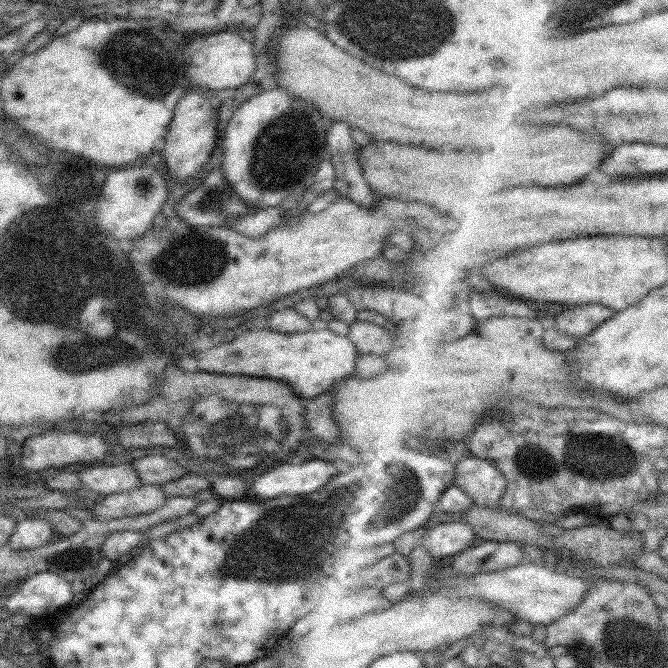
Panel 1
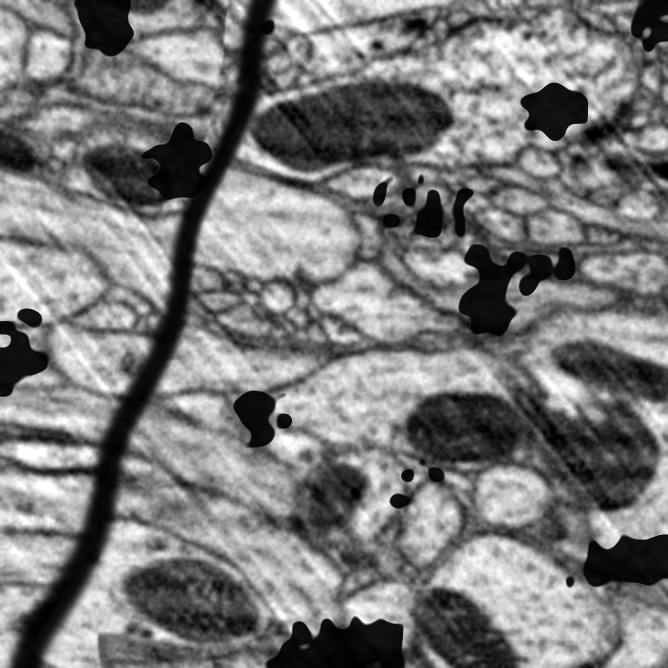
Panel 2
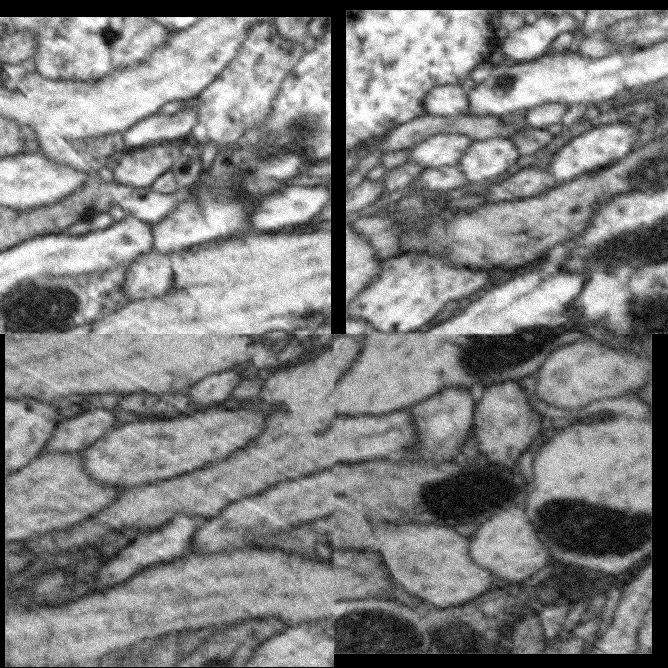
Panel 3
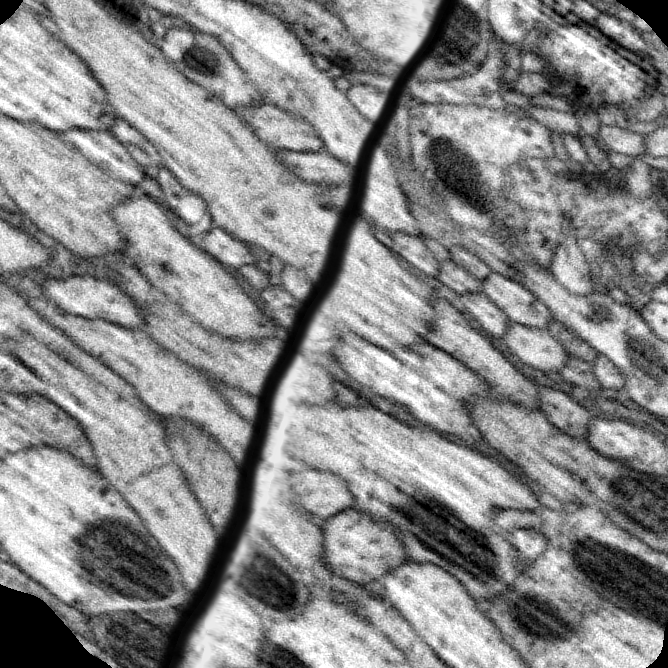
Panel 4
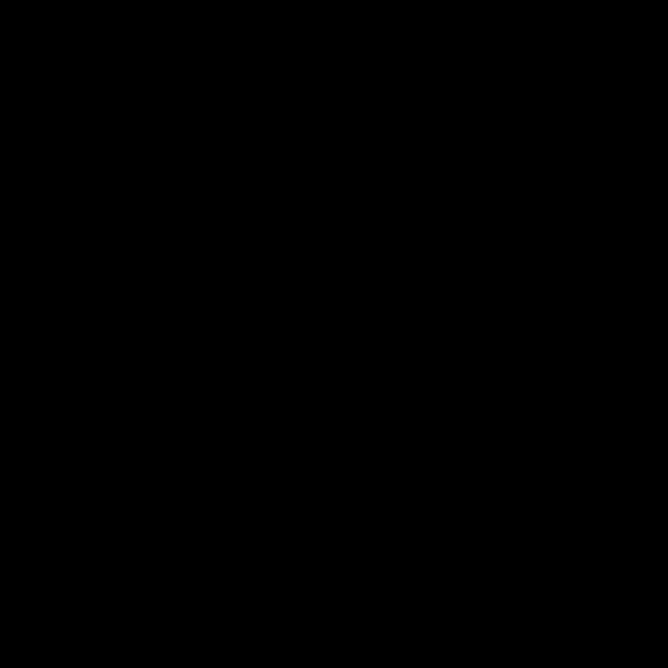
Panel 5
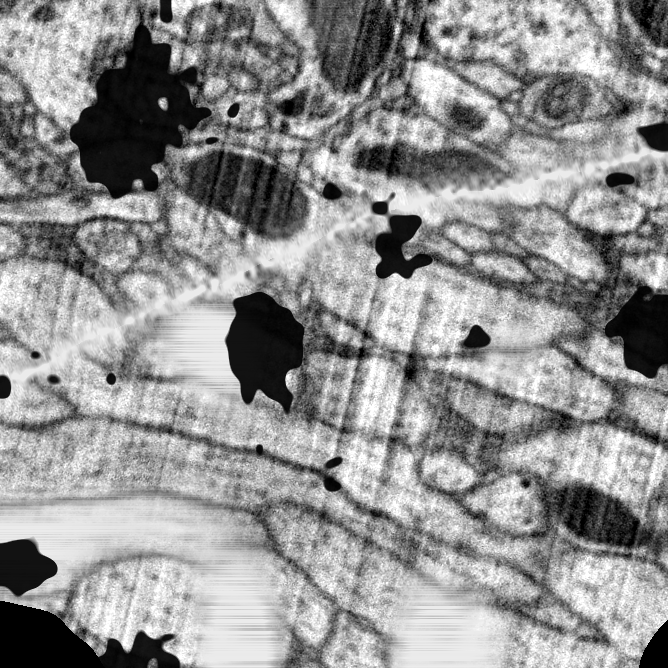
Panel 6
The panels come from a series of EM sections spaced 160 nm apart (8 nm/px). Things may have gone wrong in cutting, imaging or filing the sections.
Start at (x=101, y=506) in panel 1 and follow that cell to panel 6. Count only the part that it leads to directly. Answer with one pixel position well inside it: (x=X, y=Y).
(x=471, y=240)

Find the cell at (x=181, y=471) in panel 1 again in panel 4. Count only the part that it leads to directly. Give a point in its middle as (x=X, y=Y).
(x=484, y=310)

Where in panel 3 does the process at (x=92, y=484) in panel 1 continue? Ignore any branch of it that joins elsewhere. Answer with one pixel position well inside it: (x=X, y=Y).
(x=484, y=159)

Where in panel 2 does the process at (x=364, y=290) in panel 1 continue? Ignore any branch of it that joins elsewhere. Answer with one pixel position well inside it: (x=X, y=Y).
(x=242, y=320)

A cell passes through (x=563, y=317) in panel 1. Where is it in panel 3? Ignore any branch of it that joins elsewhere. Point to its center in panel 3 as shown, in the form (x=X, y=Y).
(x=76, y=435)

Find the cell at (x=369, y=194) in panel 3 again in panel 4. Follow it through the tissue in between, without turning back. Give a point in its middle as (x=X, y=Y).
(x=410, y=248)

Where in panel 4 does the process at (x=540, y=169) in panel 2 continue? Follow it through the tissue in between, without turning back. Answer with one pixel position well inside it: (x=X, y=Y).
(x=569, y=267)

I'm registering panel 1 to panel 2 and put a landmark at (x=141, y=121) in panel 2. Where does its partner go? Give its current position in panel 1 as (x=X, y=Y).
(x=602, y=509)

